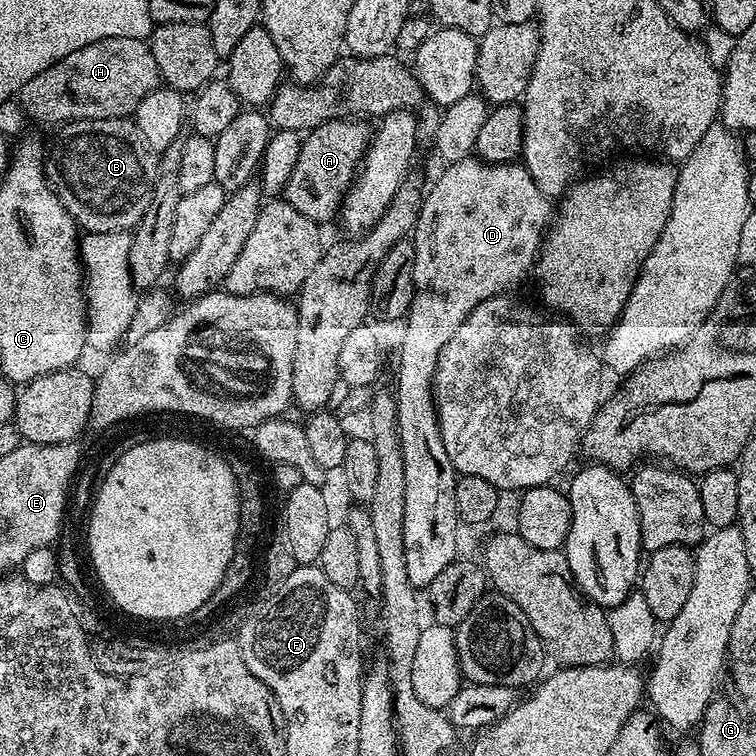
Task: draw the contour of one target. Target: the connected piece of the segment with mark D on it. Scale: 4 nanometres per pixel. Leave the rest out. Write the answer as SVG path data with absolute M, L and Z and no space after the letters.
M471 154L460 161L449 163L444 169L446 169L445 172L433 182L432 189L427 189L424 192L424 204L420 207L420 217L416 220L414 239L412 240L414 246L414 298L410 302L410 310L402 324L404 337L400 340L400 362L396 366L396 388L394 387L396 409L398 410L396 425L400 435L402 466L406 478L406 518L404 519L406 578L410 578L410 582L417 590L427 589L428 584L434 582L434 578L438 578L438 574L442 574L442 570L446 570L446 566L450 566L452 561L457 559L456 535L459 534L460 528L462 529L462 521L454 502L454 486L458 473L456 467L450 462L450 454L446 454L446 446L442 443L442 430L436 413L436 396L432 393L432 383L436 377L436 363L442 354L442 348L446 346L446 342L450 342L450 338L454 338L458 326L462 326L462 322L466 322L466 318L472 313L474 306L495 296L511 293L513 291L511 288L515 284L520 284L528 275L533 275L536 261L540 255L540 245L544 243L545 235L554 220L553 201L546 194L542 194L542 190L538 190L538 186L534 186L534 178L530 178L523 163L487 164L485 160Z

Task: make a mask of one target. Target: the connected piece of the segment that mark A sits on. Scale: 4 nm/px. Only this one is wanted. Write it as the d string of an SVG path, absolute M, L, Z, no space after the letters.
M360 118L337 119L318 125L302 139L302 154L298 154L298 163L294 166L294 174L290 174L290 182L286 182L282 196L298 214L306 214L316 224L327 226L340 214L340 206L348 187L356 178L356 169L364 158L368 148L370 128Z

